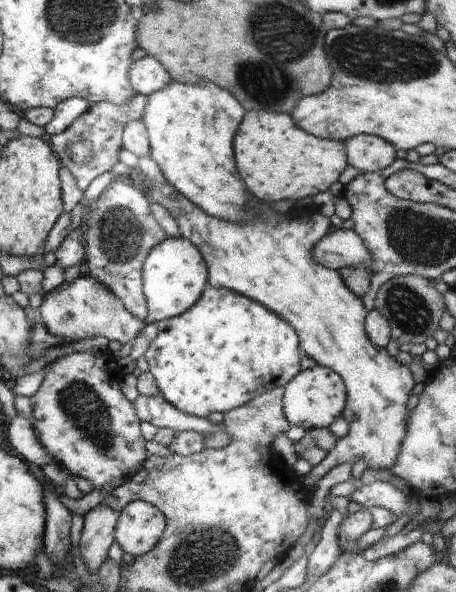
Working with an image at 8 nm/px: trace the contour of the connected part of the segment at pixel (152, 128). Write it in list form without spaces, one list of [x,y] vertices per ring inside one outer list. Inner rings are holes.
[[[172,81],[164,90],[154,92],[147,98],[141,121],[148,132],[150,157],[160,166],[165,181],[214,218],[238,224],[258,218],[254,216],[254,208],[260,201],[246,190],[234,160],[234,136],[246,114],[240,102],[230,92],[212,82],[191,85]]]

